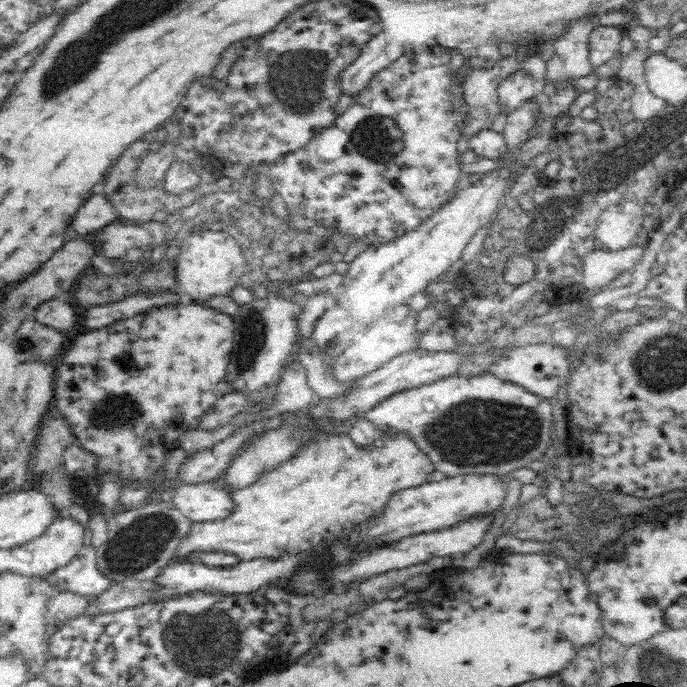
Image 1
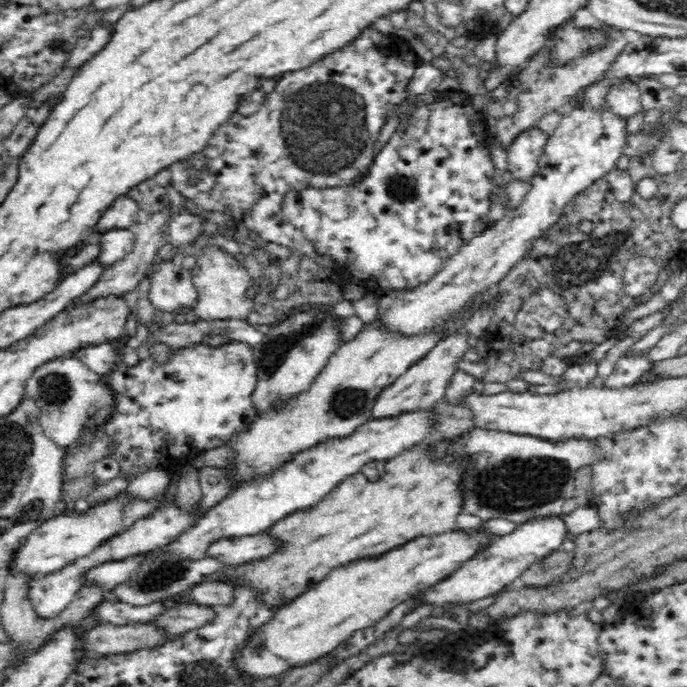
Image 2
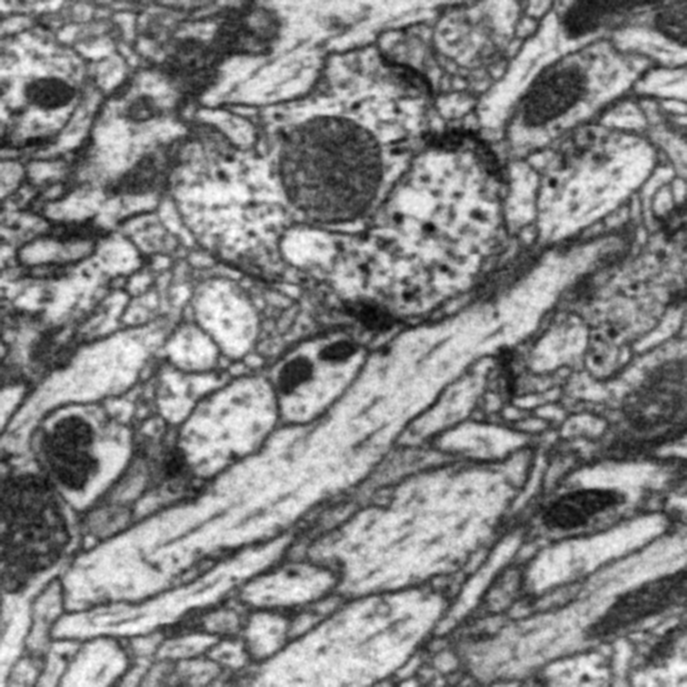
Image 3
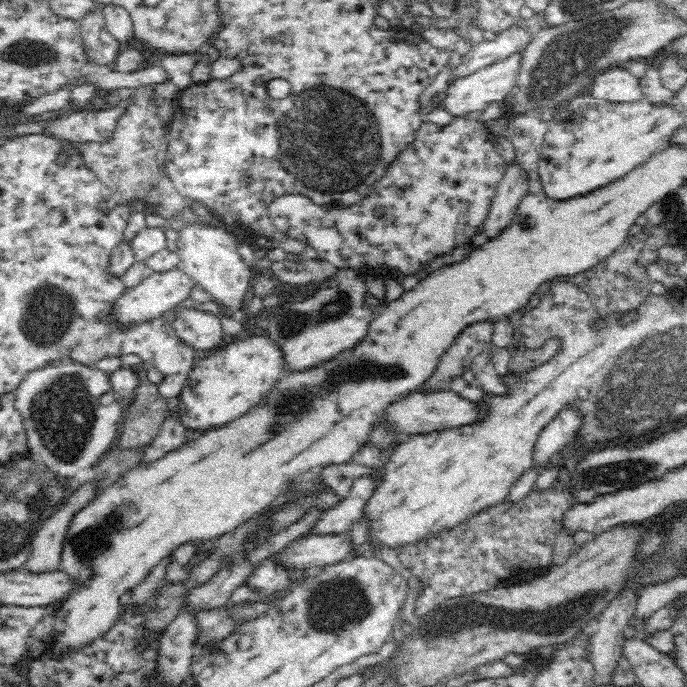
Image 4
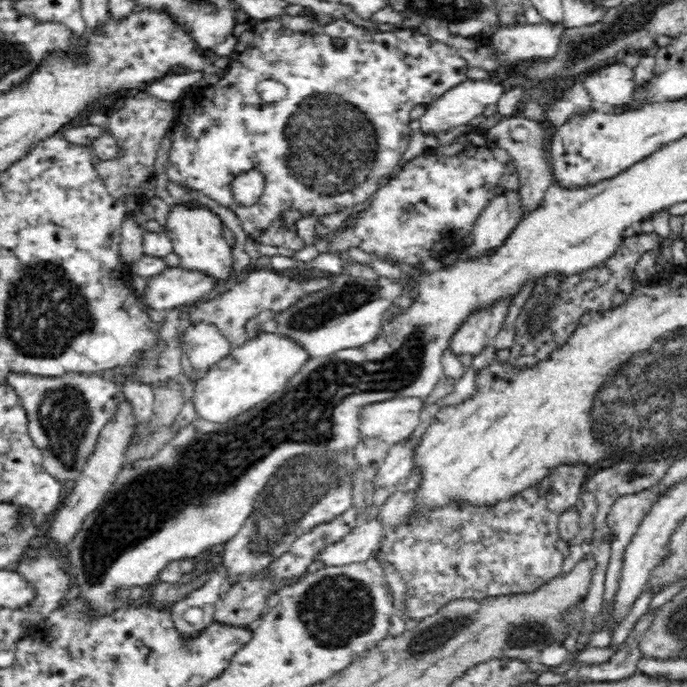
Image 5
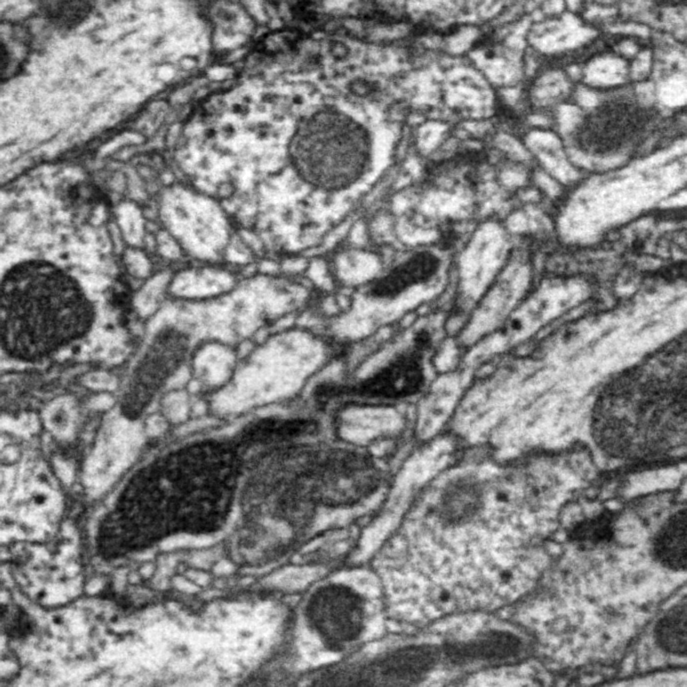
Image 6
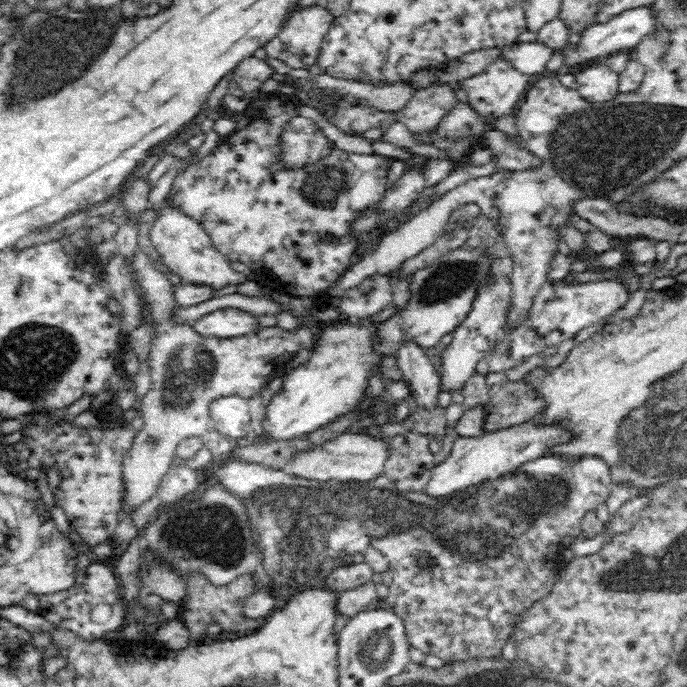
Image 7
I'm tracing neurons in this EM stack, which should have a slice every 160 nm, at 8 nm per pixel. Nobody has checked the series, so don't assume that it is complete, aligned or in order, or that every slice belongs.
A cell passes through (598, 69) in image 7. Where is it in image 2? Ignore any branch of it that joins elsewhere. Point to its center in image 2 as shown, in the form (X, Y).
(624, 100)

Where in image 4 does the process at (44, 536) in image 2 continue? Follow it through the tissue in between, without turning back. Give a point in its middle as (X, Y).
(316, 418)

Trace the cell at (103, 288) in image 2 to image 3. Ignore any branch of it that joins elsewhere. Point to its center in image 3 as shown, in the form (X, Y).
(144, 308)

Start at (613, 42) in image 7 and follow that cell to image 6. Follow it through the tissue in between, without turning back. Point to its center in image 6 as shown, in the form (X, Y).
(556, 36)

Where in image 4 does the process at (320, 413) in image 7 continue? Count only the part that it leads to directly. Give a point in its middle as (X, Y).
(222, 388)

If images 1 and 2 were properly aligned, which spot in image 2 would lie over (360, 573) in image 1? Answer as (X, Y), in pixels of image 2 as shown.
(367, 615)

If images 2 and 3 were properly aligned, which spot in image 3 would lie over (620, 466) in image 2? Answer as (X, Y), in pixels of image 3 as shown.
(632, 494)

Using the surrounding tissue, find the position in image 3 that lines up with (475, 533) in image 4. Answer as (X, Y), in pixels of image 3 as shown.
(488, 565)

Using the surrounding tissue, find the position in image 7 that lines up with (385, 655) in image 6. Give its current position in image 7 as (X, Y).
(411, 684)

